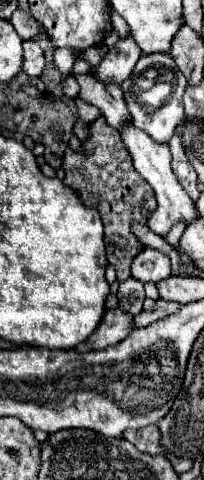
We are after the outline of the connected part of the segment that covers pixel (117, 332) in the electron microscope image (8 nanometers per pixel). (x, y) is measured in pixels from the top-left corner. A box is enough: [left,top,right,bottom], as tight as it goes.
[74,309,132,353]

